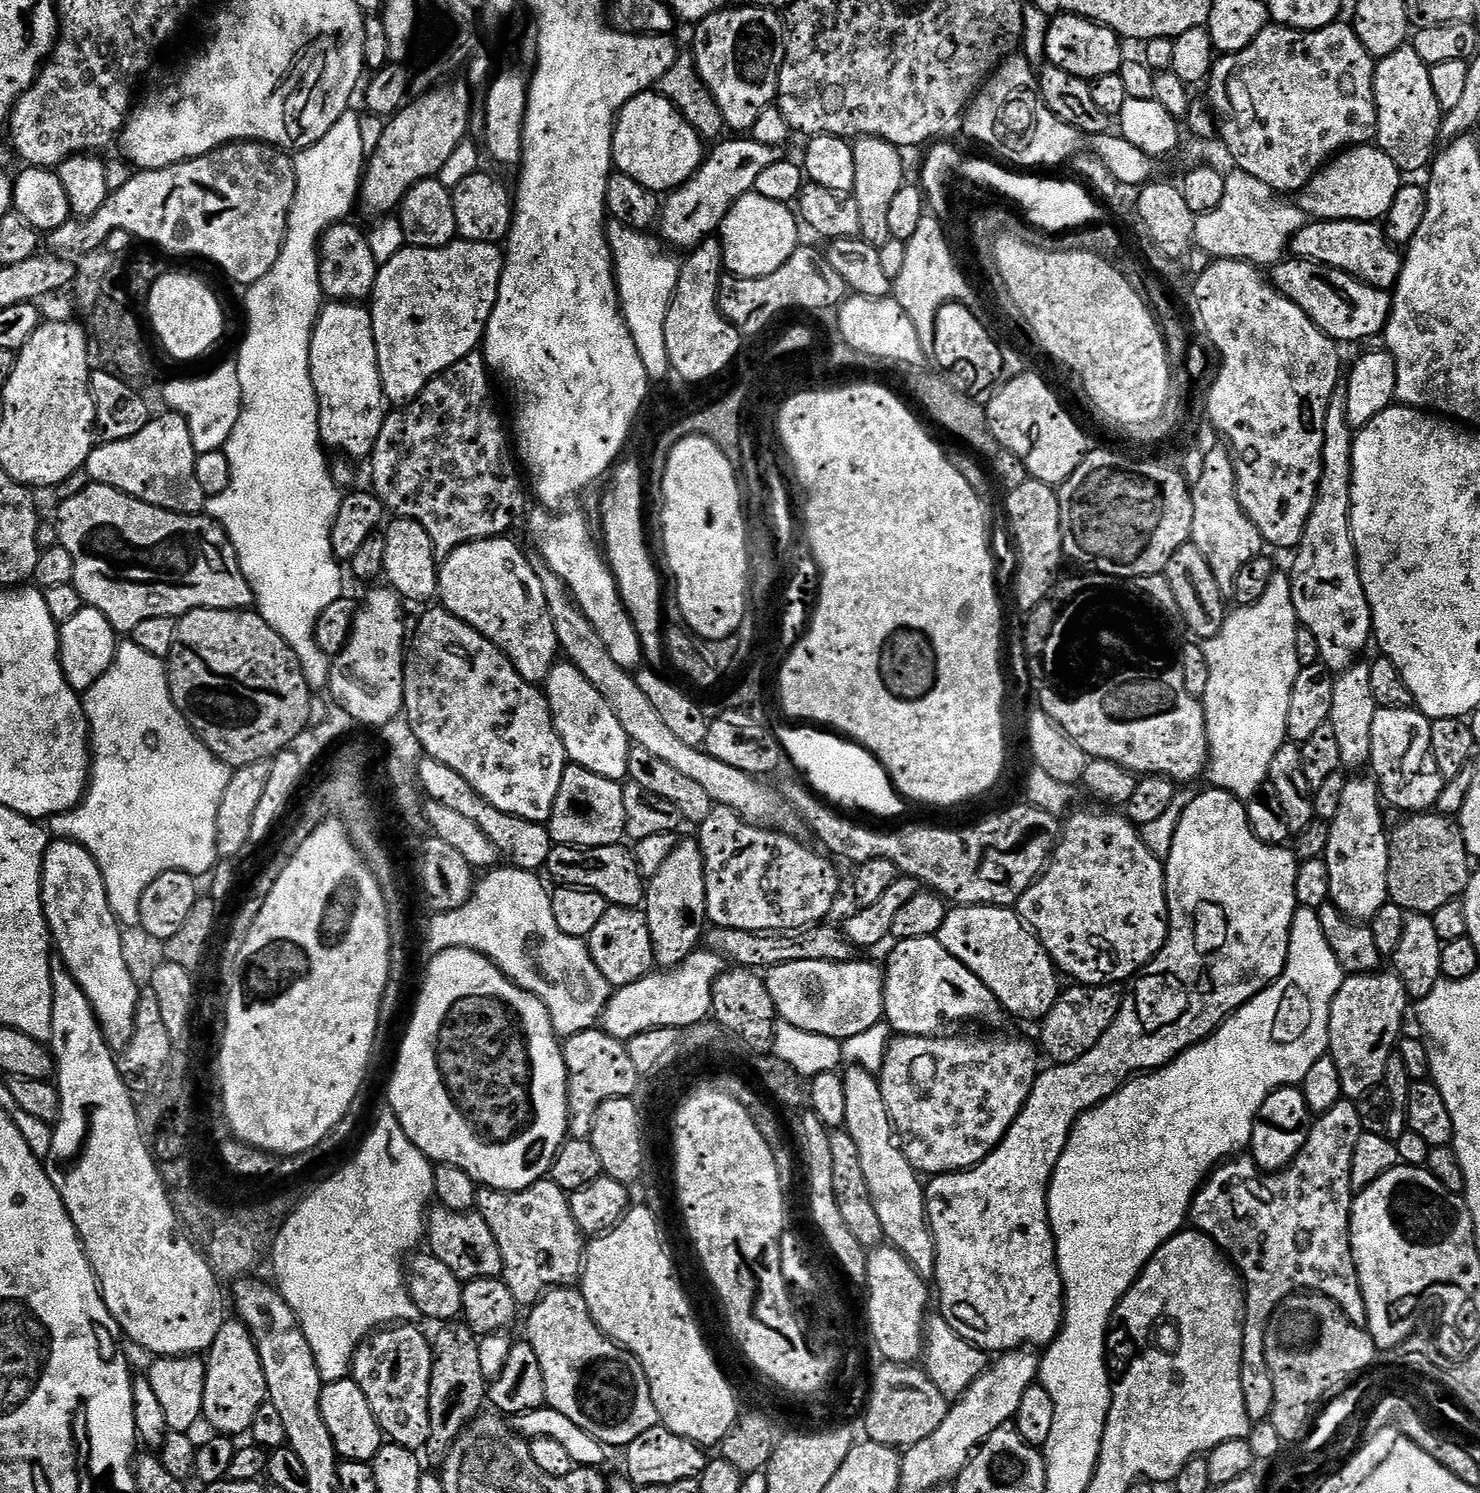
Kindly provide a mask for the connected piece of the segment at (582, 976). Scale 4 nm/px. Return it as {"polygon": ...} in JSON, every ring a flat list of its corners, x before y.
{"polygon":[[497,866,481,875,476,891,466,902,466,906,431,917,433,920,428,928,428,944,433,953,444,952,447,948,469,948,481,952,486,959,494,961,519,988,542,1001,550,1014,550,1022,556,1035,567,1038,601,1023,604,1008,614,989,602,970,594,966,594,958,587,943,581,937,562,934,562,929,554,919,552,892,538,877,536,872,511,866]]}

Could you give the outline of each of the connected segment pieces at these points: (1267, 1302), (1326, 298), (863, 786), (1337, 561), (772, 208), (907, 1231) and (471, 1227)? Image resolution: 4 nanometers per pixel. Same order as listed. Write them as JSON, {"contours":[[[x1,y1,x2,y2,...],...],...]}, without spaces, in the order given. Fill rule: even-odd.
{"contours":[[[1341,1098,1330,1110,1313,1119,1312,1133,1306,1146,1289,1168,1280,1172,1263,1172,1250,1158,1232,1158,1219,1165,1201,1184,1192,1200,1190,1224,1197,1232,1209,1236,1233,1265,1238,1266,1244,1294,1244,1353,1240,1363,1242,1398,1246,1398,1246,1414,1253,1422,1269,1419,1274,1404,1274,1382,1266,1366,1264,1335,1268,1319,1287,1296,1300,1293,1328,1296,1354,1322,1367,1328,1366,1302,1360,1289,1356,1263,1352,1257,1352,1202,1354,1189,1350,1182,1350,1161,1354,1145,1366,1131,1355,1103]],[[1285,258,1271,269,1270,279,1283,296,1304,311,1318,330,1337,342,1379,337,1392,312,1392,297,1385,289,1364,284,1342,270,1316,264,1313,260]],[[788,724,775,729,776,736,780,739,780,747,783,748,785,757,796,763,797,770,804,772,805,777,803,776,803,779,807,781,813,792,819,794,825,801,844,810,857,808,858,811,869,812,872,816,900,816,903,814,904,807,906,807,904,797,897,792,896,787,892,785,892,779,886,774,886,770,877,762,872,753,860,747,859,744,847,738,841,738,831,731,812,730,816,732,807,732,804,729,807,727]],[[1337,386,1334,394,1328,403,1326,410,1326,422,1324,423,1324,437,1322,438,1322,470,1320,471,1320,481,1318,482,1318,490,1316,491,1316,501,1310,510,1310,518,1304,527,1304,533,1300,539,1300,547,1295,549,1294,556,1296,561,1290,567,1290,575,1292,578,1292,597,1294,598,1294,610,1296,611,1297,621,1303,627,1314,634,1314,639,1318,642,1318,650,1320,651,1319,663,1322,663,1332,671,1333,674,1344,672,1349,666,1357,663,1360,651,1367,646,1368,640,1373,639,1374,633,1372,631,1372,611,1366,602,1366,594,1362,590,1362,582,1360,581,1360,571,1356,565,1356,547,1352,541,1352,441,1354,439,1354,430,1348,424,1346,418,1346,390,1343,386]],[[754,190,748,192,734,202,718,229,718,239,724,248,725,269,742,278,774,274,774,270,778,270,801,243,799,227,797,213,789,205,770,202,770,198,762,198]],[[855,1066,845,1067,842,1075,846,1086,844,1128,858,1145,862,1170,866,1173,866,1186,870,1186,870,1198,874,1198,874,1210,882,1221,885,1241,908,1259,919,1276,935,1277,936,1237,932,1234,926,1215,926,1188,900,1148,886,1102,882,1098,880,1081,873,1073]],[[433,1207,426,1216,427,1244,427,1251,431,1256,438,1258,438,1262,442,1262,449,1270,454,1270,454,1274,462,1282,503,1277,502,1250,498,1250,494,1230,486,1226,486,1218,482,1218,479,1211,451,1212,449,1208]]]}

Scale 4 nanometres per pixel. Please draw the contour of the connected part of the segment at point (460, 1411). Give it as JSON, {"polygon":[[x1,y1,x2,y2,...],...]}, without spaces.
{"polygon":[[448,1322,437,1334,432,1345,432,1373,430,1374,430,1430,431,1443,447,1450,456,1443,465,1428,481,1415,486,1404,486,1377,478,1359,480,1341,475,1332,463,1322]]}

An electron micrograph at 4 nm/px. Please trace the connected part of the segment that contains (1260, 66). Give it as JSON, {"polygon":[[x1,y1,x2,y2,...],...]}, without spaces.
{"polygon":[[1337,22,1325,28,1320,28,1317,32,1306,32,1287,26,1269,26,1264,28,1262,34,1258,34,1258,38,1254,38,1254,42,1250,42,1250,46,1246,46,1241,52,1230,52,1221,55,1213,63,1212,72,1208,75,1206,81,1206,89,1208,88,1208,98,1206,97,1206,100,1214,113,1219,139,1224,139,1224,144,1228,147,1233,162,1236,163,1233,165,1239,171,1258,178,1277,194,1288,194,1284,192,1298,194,1312,181,1312,177,1341,150,1347,149,1349,146,1368,146,1375,141,1376,99,1374,98,1374,86,1372,85,1375,73,1374,57,1364,49,1351,23]]}

